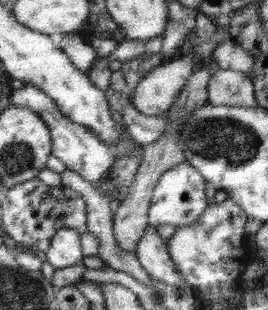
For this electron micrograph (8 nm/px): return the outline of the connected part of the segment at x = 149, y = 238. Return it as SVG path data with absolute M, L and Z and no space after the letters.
M148 224L138 240L135 255L141 268L151 278L170 285L180 285L184 279L176 272L176 267L167 250L167 244L158 235L157 225Z

